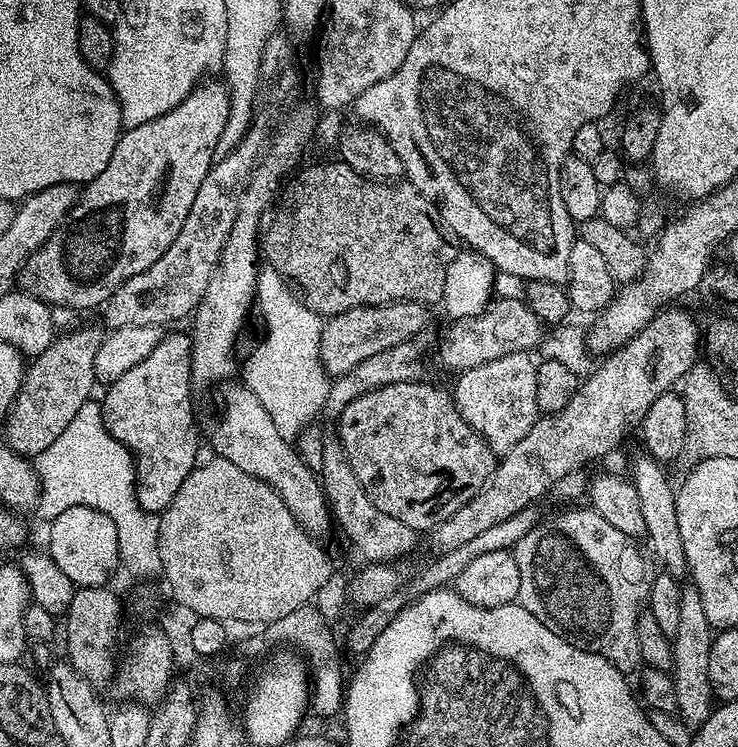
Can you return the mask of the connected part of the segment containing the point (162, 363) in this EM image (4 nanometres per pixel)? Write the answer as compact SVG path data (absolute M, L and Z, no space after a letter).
M186 331L172 332L161 335L158 346L154 346L154 350L150 350L150 354L146 358L142 358L142 362L138 362L138 366L130 366L130 370L126 370L126 374L122 374L122 378L118 378L113 384L107 385L103 389L104 400L102 399L102 411L104 413L104 425L106 430L118 442L122 442L132 453L136 462L136 501L140 507L145 508L147 512L155 512L157 514L166 510L166 506L170 506L170 502L174 498L174 494L178 494L178 486L182 486L182 482L186 482L186 478L192 473L192 469L197 467L196 460L196 420L192 417L192 387L194 381L192 379L192 337Z

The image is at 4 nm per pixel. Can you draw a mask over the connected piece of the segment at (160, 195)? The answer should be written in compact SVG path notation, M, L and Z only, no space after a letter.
M208 78L197 84L174 110L150 122L142 122L142 126L121 131L120 141L106 170L83 185L80 198L68 219L18 273L19 279L24 279L25 289L56 308L99 309L108 303L114 290L118 290L124 280L134 278L134 274L142 274L142 270L154 266L154 262L158 262L158 258L170 250L174 238L178 238L178 230L182 230L182 222L186 222L186 214L190 214L190 206L194 206L202 178L206 178L217 159L216 147L230 118L232 93L229 86L223 79L212 79L216 78Z

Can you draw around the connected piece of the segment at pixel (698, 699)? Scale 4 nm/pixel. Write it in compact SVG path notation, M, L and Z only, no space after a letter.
M691 582L685 583L681 587L680 593L682 594L682 606L678 606L678 630L670 638L672 642L672 671L670 675L676 695L676 712L689 724L689 729L695 730L711 714L714 707L714 697L710 686L710 646L714 629L706 622L706 610L702 610L702 600L695 586Z

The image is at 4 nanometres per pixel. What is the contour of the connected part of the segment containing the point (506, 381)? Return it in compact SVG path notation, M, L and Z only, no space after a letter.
M526 352L506 354L506 358L494 358L482 366L459 373L456 385L450 388L452 403L458 414L487 442L493 453L503 454L521 438L526 438L536 425L536 365L535 359Z

